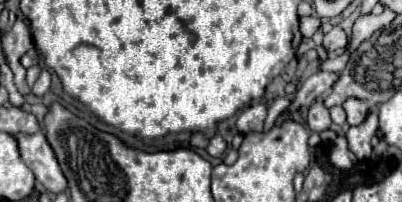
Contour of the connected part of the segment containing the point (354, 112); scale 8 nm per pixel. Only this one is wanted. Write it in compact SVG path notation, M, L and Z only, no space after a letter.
M349 98L347 102L343 102L343 108L347 112L347 122L351 126L359 126L369 114L369 104L359 98Z

